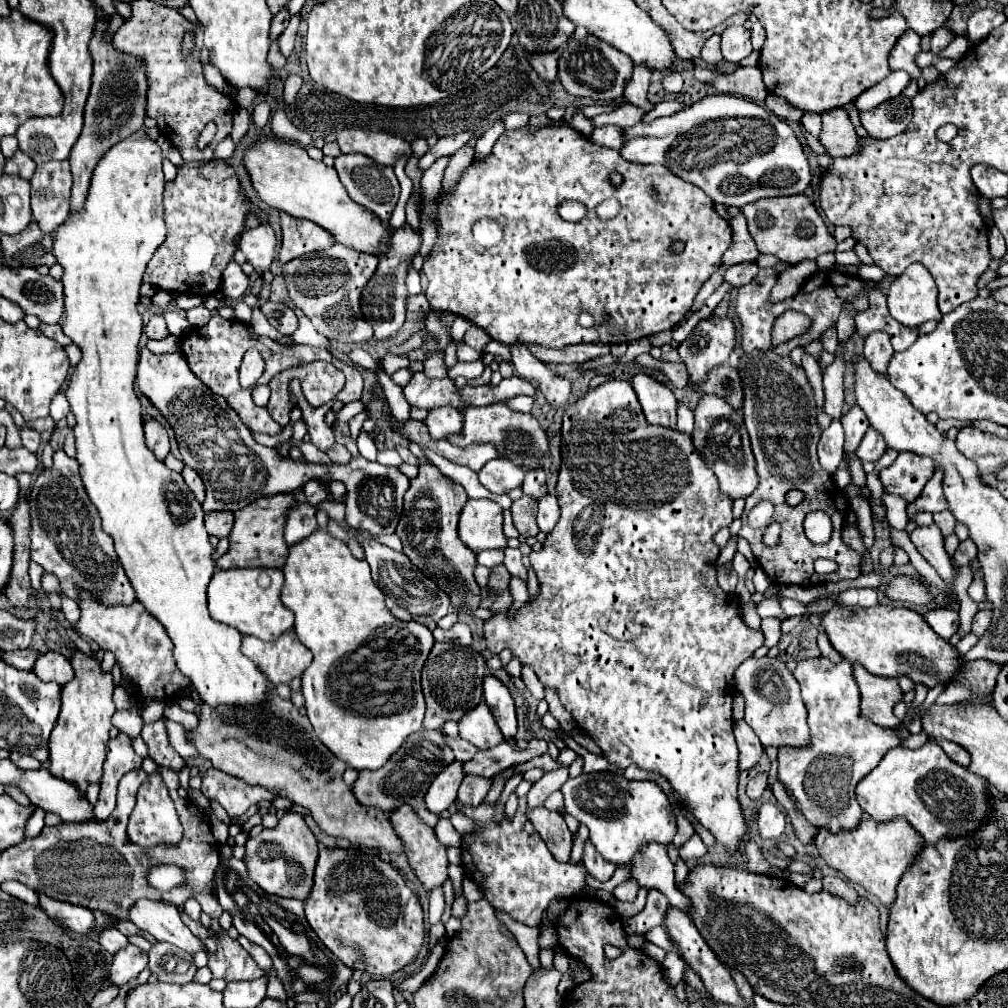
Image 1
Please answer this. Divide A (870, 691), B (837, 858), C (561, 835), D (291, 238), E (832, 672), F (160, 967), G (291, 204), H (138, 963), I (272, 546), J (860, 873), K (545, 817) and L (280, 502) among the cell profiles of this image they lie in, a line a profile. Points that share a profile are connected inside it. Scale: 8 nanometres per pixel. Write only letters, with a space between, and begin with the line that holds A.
A
B J
C K
D
E
F
G
H
I L

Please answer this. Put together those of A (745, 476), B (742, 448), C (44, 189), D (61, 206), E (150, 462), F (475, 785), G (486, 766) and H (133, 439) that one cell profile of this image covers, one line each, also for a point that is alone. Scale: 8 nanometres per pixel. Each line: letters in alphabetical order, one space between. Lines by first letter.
A B
C D
E H
F
G

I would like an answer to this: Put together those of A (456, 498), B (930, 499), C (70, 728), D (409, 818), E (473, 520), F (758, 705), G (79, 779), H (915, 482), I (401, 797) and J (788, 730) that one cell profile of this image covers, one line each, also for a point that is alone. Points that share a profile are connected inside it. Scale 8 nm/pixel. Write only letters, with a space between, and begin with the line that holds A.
A
B
C G
D
E
F J
H
I

